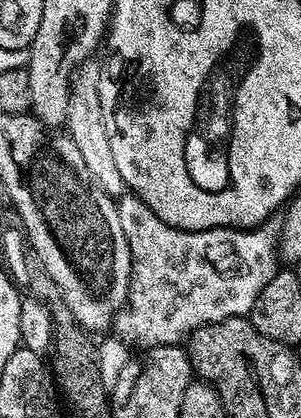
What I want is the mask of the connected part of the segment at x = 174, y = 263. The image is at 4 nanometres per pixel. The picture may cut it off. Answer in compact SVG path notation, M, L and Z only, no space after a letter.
M124 194L117 199L120 226L124 229L126 252L131 272L129 301L117 315L116 331L126 344L138 343L142 350L159 348L161 344L177 344L178 336L187 328L210 320L213 324L233 316L249 317L260 290L280 270L278 237L282 234L281 219L271 218L257 228L213 228L207 232L185 232L168 226L139 196Z

